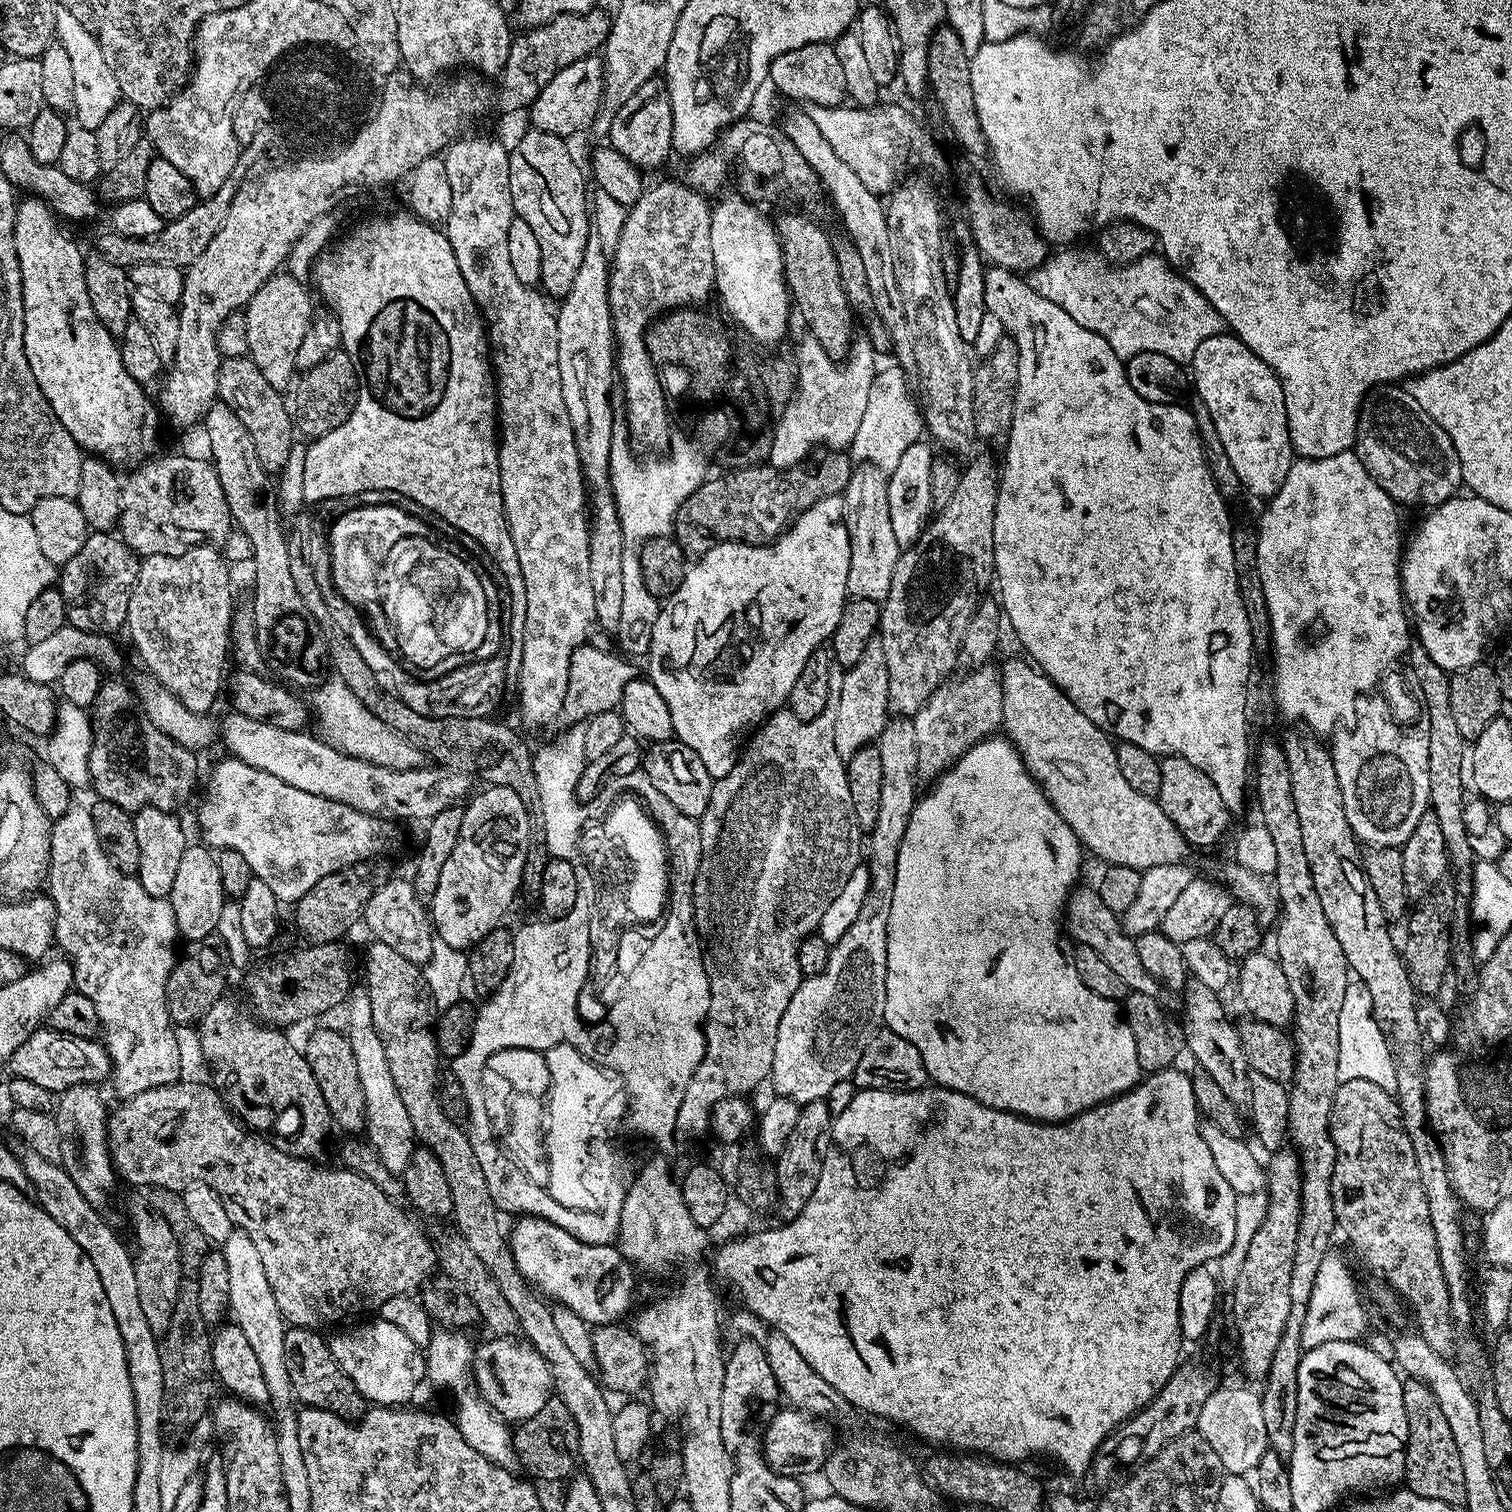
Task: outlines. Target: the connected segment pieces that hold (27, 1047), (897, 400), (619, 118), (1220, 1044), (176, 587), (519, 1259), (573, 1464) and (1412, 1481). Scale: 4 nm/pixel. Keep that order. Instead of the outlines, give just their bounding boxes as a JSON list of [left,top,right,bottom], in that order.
[[6,1026,112,1094],[848,369,924,475],[607,78,673,170],[1182,979,1250,1110],[126,546,234,713],[510,1216,633,1326],[512,1394,580,1481],[1402,1379,1466,1506]]

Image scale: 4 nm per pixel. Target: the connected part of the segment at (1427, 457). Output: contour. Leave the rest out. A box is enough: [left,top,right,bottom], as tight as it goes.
[1354,383,1462,506]

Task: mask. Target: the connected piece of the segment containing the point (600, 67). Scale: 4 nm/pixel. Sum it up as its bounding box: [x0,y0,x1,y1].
[530,55,604,138]

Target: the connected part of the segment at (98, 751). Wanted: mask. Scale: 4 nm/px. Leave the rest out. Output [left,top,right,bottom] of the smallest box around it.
[90,679,196,814]

